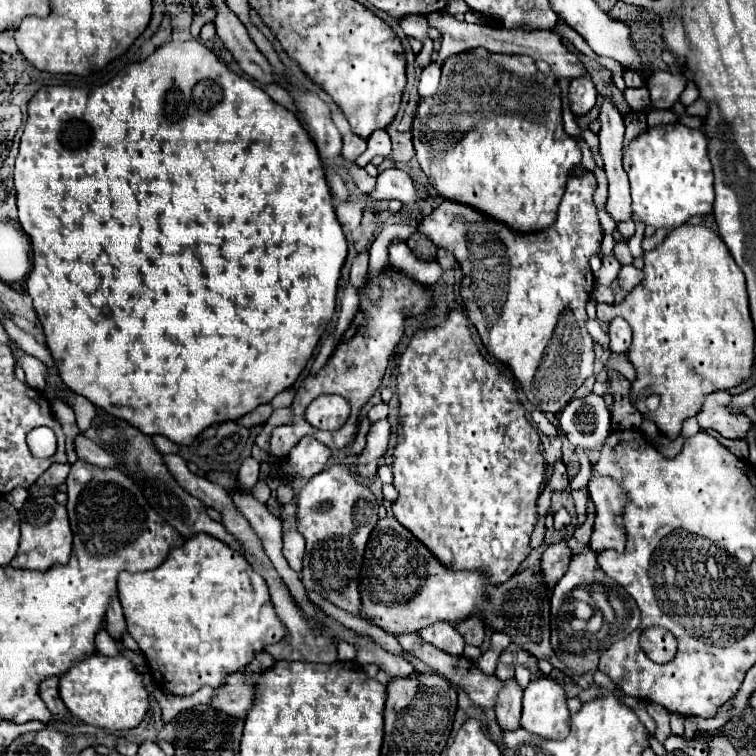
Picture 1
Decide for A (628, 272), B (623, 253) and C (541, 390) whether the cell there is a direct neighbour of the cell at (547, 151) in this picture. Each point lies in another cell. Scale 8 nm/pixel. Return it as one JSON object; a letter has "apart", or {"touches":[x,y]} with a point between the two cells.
{"A":"apart","B":"apart","C":{"touches":[507,223]}}

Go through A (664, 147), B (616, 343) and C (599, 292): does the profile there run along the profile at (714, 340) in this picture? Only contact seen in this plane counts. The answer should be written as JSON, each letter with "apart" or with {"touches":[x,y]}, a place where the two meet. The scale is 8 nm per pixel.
{"A":{"touches":[676,227]},"B":{"touches":[629,327]},"C":{"touches":[605,302]}}

